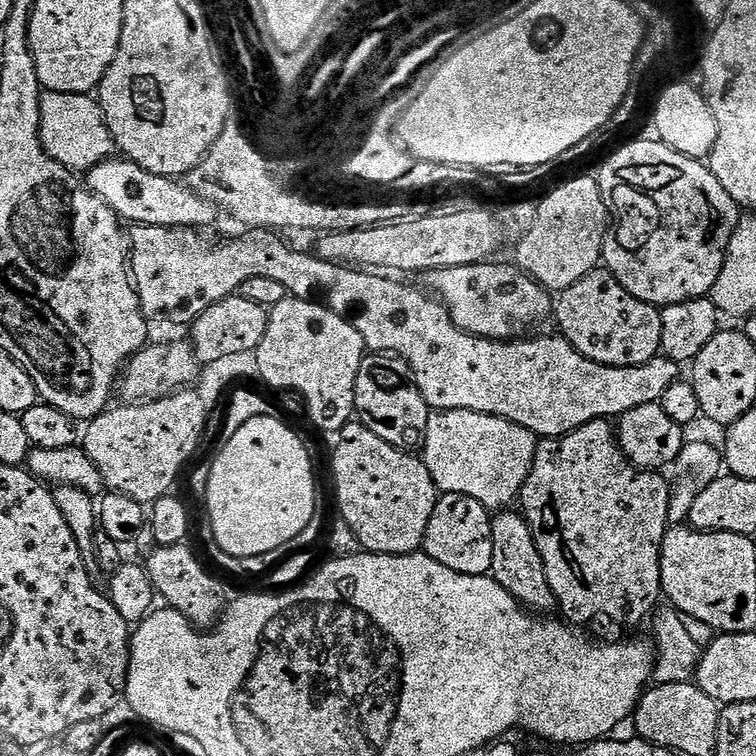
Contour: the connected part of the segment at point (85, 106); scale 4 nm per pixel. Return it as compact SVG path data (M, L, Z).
M45 91L41 95L40 143L44 151L53 156L63 168L73 170L92 168L117 151L99 103L91 95L69 92Z

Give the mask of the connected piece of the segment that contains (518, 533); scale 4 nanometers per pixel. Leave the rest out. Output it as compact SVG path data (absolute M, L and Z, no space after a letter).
M500 510L497 511L495 515L492 516L492 537L494 538L494 562L492 563L492 571L490 575L492 579L497 580L500 583L500 585L502 585L504 589L506 589L506 591L508 591L508 593L511 594L513 598L515 598L521 606L537 614L551 613L548 611L550 611L551 608L555 609L557 607L556 596L550 590L550 582L546 578L546 566L542 566L542 554L538 554L538 546L534 542L534 534L530 530L530 526L528 525L527 520L524 519L523 515L521 515L519 511L516 512L512 511L516 510Z

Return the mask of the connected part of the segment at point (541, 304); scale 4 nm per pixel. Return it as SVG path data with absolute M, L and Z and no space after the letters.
M496 262L443 268L427 273L427 287L444 305L457 328L472 336L484 336L487 340L511 340L527 333L524 331L531 324L547 316L549 319L554 300L548 289L542 287L534 277L525 274L515 263L492 263Z

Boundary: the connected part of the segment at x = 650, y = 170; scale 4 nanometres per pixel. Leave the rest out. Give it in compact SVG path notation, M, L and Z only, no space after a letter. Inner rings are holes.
M651 139L636 140L633 144L622 145L601 166L600 172L598 171L600 193L602 194L602 198L608 202L608 219L610 221L608 233L604 239L602 264L603 267L614 274L614 278L618 278L618 282L622 282L622 286L626 291L634 294L634 298L638 298L647 304L663 306L665 304L686 302L687 300L699 300L707 297L712 291L714 282L718 282L718 274L724 265L726 250L730 246L730 238L742 219L742 209L739 204L734 202L734 198L730 198L730 194L726 194L726 190L722 190L722 182L718 182L718 178L714 178L714 174L709 170L707 163L691 160L686 154L678 154L678 150L660 143L659 139Z

